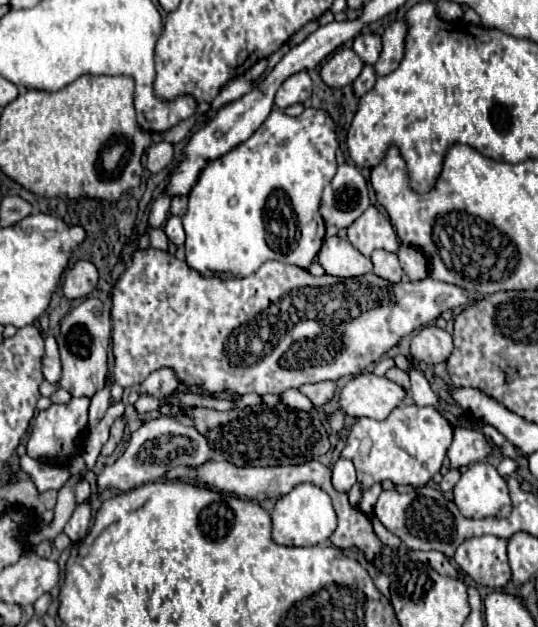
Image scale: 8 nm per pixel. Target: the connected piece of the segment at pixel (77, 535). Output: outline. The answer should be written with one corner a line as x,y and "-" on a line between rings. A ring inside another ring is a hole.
90,500
76,504
70,520
64,526
64,534
72,540
78,542
88,534
88,526
90,526
90,518
92,518
92,506

